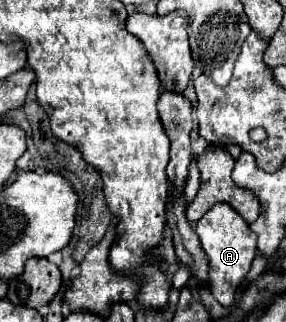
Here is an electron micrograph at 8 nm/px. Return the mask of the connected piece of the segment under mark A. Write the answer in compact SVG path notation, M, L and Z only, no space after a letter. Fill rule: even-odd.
M216 204L212 206L196 224L196 234L200 238L200 246L208 256L208 276L210 276L210 290L212 296L222 304L230 306L234 302L234 294L244 282L250 264L256 256L256 236L250 232L246 220L230 206L230 204Z

